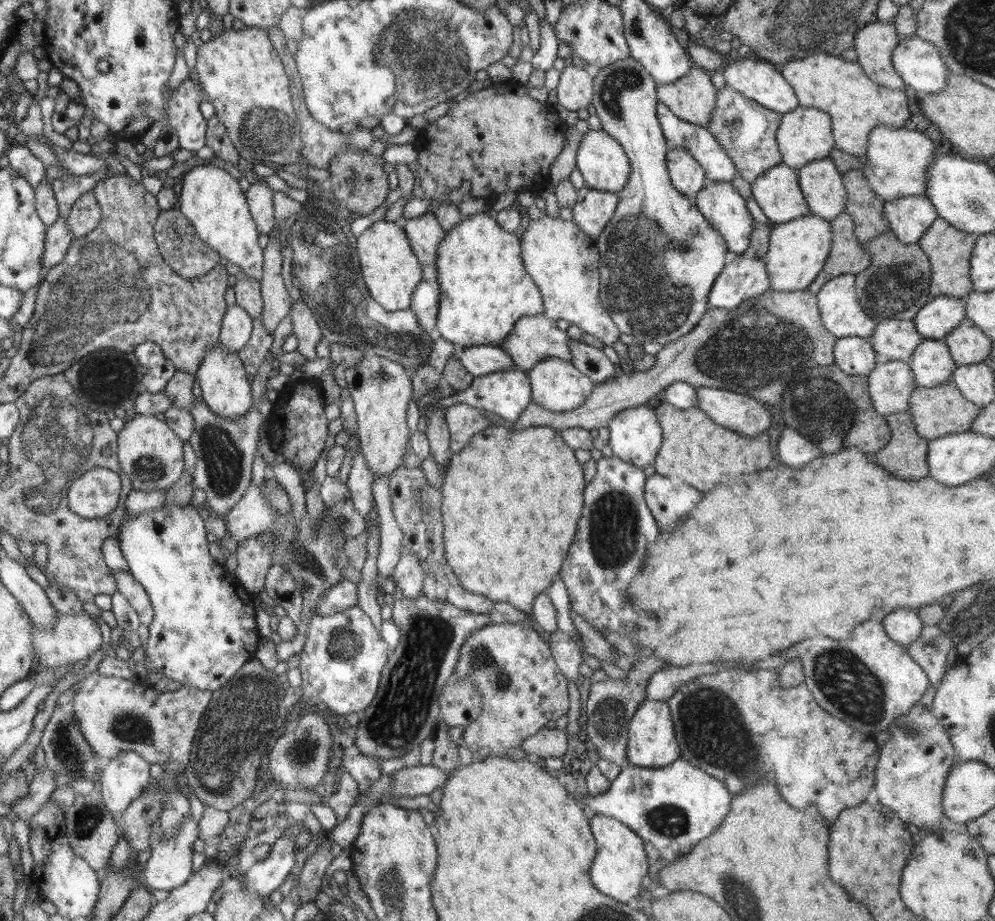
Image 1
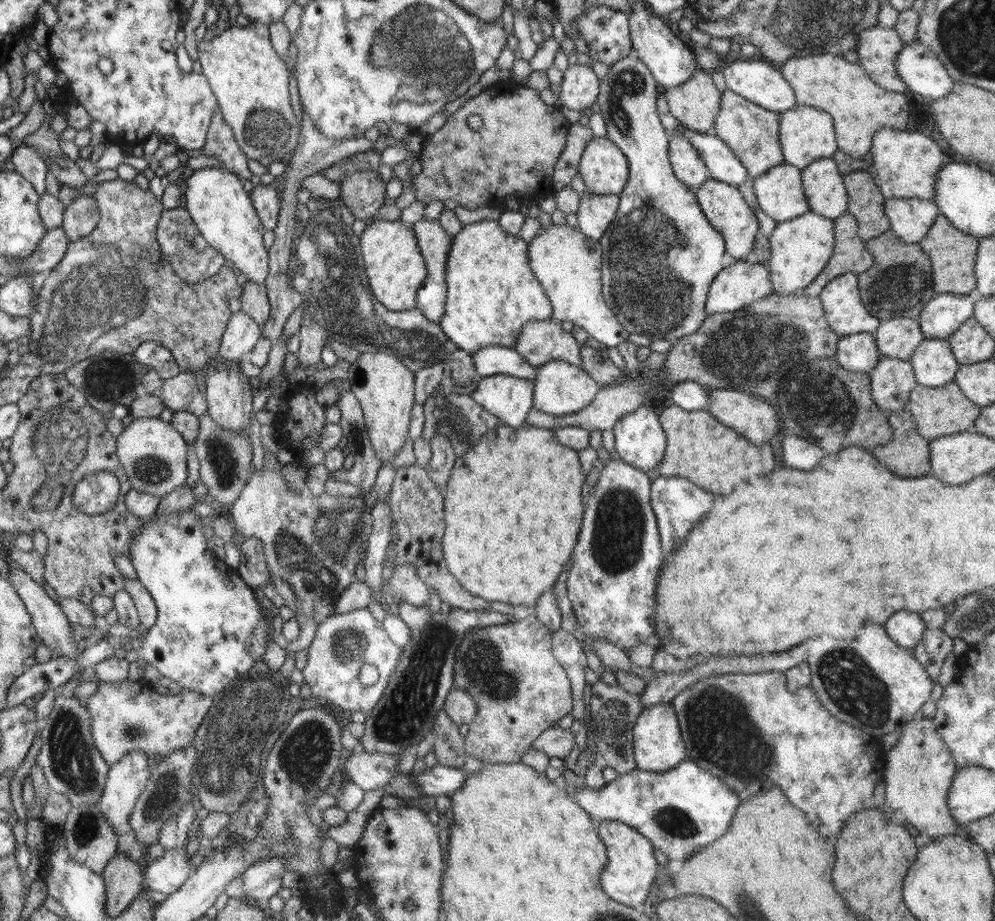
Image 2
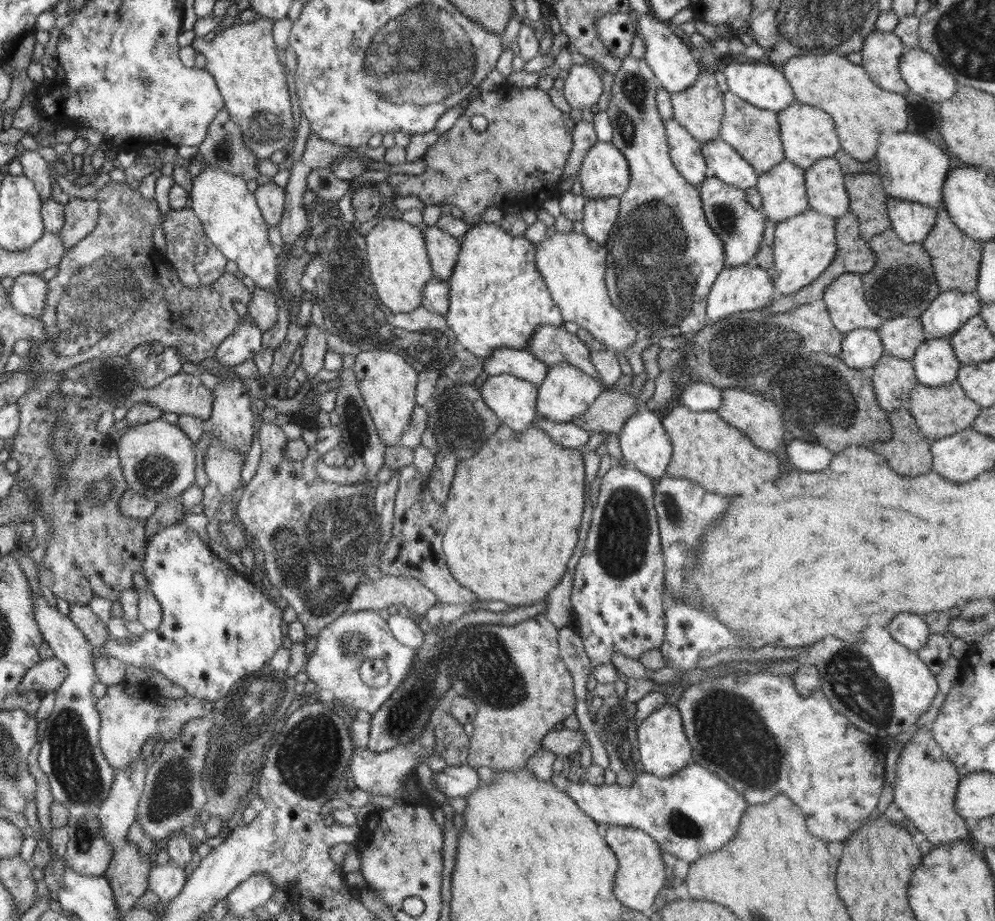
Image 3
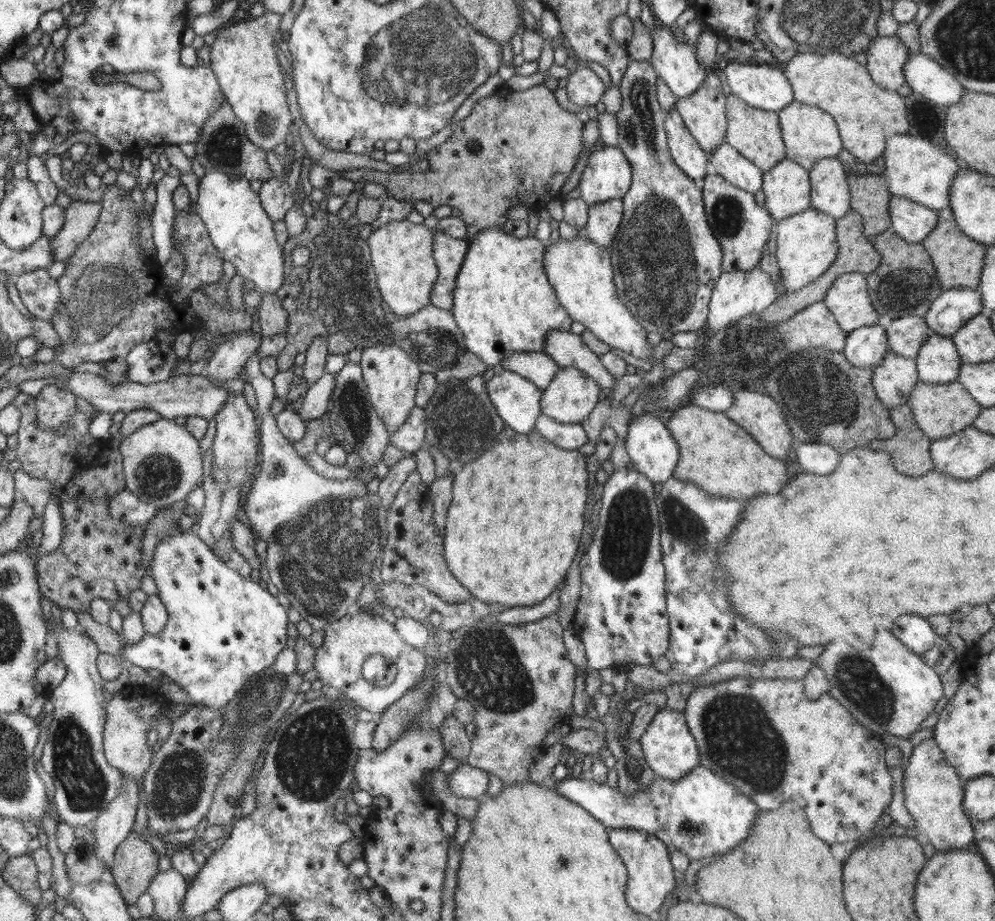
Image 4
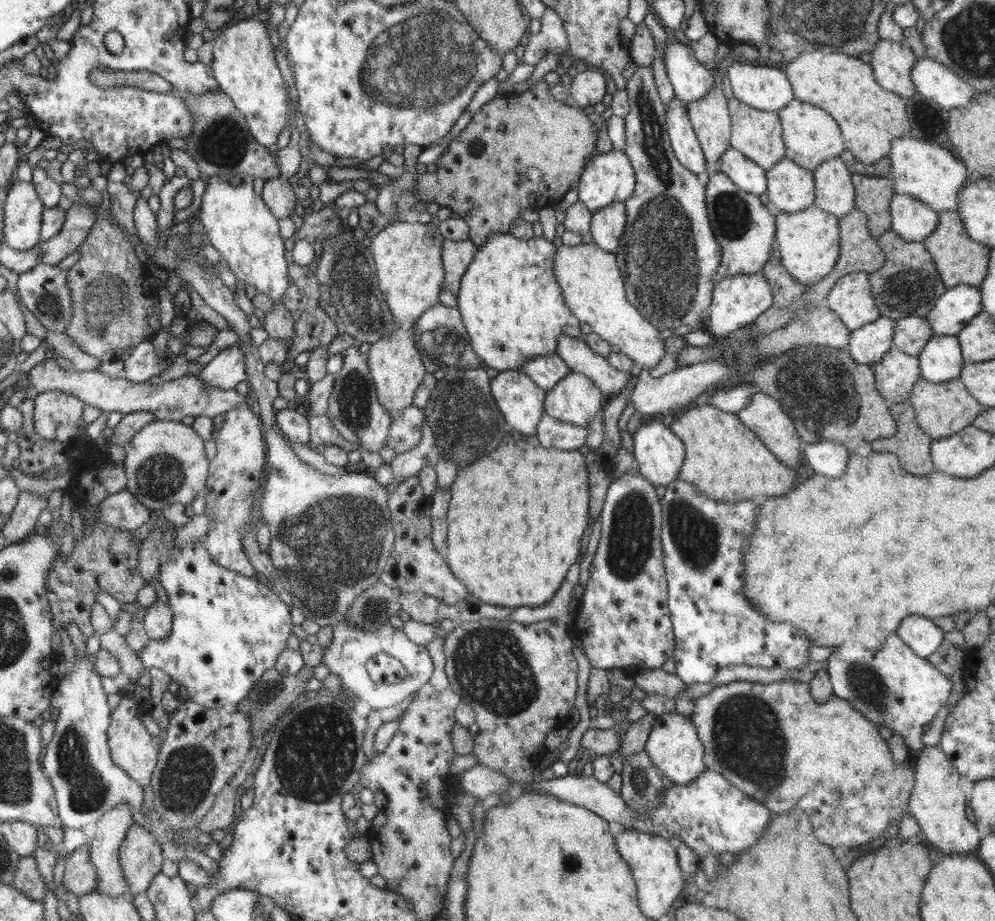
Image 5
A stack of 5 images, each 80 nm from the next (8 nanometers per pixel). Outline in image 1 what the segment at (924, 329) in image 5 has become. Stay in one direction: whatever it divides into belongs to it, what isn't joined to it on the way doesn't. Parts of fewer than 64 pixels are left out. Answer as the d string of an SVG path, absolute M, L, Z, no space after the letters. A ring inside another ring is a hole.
M886 319L877 323L872 333L871 345L879 359L900 360L908 363L923 336L916 330L913 320Z

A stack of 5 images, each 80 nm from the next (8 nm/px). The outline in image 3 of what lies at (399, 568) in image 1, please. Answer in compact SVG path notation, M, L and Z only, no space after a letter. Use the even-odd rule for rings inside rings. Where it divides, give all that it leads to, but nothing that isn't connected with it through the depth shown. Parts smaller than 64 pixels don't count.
M382 576L370 583L360 582L349 598L348 611L374 611L389 606L406 606L410 615L425 617L437 598L426 586L406 576Z

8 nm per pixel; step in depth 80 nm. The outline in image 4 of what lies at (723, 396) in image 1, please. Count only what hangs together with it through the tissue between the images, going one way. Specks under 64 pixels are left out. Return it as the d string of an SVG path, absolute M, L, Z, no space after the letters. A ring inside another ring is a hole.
M735 391L733 403L727 411L723 412L732 422L739 424L748 434L752 435L756 442L770 455L785 462L786 457L792 452L792 434L785 421L784 413L780 406L766 394L760 392Z

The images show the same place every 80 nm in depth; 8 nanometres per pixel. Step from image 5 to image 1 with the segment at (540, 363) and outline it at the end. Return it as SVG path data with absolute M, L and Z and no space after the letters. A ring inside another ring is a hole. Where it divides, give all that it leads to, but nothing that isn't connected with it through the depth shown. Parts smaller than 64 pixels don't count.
M472 346L472 348L459 349L457 353L459 363L476 377L501 370L522 371L522 368L514 364L510 355L498 346Z

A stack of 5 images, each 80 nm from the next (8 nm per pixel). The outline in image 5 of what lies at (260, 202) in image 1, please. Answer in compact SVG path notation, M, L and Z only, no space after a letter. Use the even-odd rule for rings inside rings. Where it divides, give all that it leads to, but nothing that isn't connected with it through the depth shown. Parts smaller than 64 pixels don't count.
M286 176L265 180L261 197L276 219L284 219L291 216L295 211L301 210L296 206L294 187L288 182Z

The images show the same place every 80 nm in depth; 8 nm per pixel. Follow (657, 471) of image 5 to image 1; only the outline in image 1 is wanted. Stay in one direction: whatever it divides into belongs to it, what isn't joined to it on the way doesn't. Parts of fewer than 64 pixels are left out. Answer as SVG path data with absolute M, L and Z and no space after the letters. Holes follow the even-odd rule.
M646 405L624 409L614 415L614 418L607 424L607 428L610 435L608 445L614 455L641 469L654 464L663 441L663 432L655 410Z

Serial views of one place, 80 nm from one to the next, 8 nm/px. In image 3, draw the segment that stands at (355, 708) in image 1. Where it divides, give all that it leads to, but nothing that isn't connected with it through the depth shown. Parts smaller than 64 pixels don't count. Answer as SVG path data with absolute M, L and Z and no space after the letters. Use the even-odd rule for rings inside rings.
M374 611L344 612L316 636L316 649L310 654L305 672L316 683L318 690L329 690L334 694L335 705L353 706L373 715L387 701L392 692L404 684L413 665L416 649L400 644L390 632L388 622ZM368 658L380 658L389 670L388 684L384 687L368 687L361 680L359 668Z

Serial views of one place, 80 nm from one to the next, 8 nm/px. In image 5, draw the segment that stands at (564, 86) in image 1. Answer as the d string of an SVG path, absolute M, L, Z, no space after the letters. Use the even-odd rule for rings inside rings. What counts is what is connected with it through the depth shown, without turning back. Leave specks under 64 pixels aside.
M589 67L586 72L576 74L572 80L570 96L580 108L602 102L606 96L606 80L597 69Z

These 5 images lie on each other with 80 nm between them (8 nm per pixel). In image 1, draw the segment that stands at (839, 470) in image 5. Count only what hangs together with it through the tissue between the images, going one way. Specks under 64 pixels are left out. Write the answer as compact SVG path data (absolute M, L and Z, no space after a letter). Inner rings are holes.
M784 428L777 448L781 462L792 464L792 466L808 464L810 460L822 455L818 446L792 428Z

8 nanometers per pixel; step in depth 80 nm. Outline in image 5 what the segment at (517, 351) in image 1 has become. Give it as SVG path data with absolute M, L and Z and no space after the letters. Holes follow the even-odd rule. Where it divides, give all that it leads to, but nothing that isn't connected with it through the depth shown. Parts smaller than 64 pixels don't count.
M561 336L557 344L556 355L564 360L571 372L587 376L606 398L618 395L632 377L630 371L616 370L604 357L593 352L583 339Z

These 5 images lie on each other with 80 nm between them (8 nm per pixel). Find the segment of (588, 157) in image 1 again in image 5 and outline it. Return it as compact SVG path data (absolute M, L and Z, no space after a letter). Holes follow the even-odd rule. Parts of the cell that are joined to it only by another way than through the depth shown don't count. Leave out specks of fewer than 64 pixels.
M613 149L606 154L593 157L585 164L575 189L579 194L580 204L594 214L596 210L602 210L615 202L625 203L634 192L635 184L636 177L630 159L624 152Z

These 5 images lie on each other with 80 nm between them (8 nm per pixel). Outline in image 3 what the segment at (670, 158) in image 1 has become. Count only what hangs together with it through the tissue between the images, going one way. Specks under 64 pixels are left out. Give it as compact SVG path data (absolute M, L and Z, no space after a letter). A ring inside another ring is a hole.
M674 118L666 121L669 155L674 168L692 185L698 187L709 175L701 144Z

